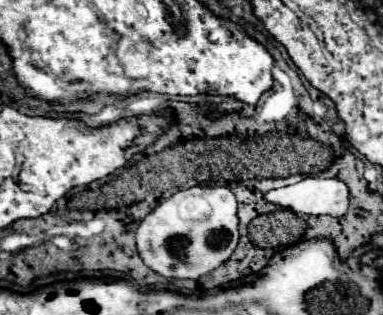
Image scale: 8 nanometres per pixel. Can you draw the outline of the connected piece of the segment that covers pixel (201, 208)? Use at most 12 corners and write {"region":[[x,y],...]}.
{"region":[[194,186],[138,226],[164,278],[198,280],[238,244],[236,198]]}

